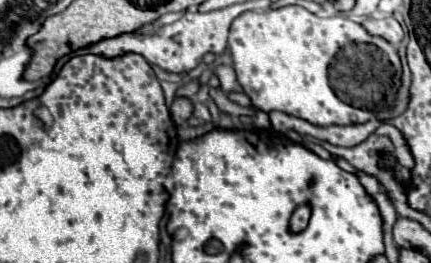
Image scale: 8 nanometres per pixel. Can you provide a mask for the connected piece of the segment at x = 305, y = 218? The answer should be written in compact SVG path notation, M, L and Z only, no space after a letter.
M308 204L298 206L290 219L290 231L292 231L292 233L300 233L300 231L304 231L308 225L310 216L311 208Z

